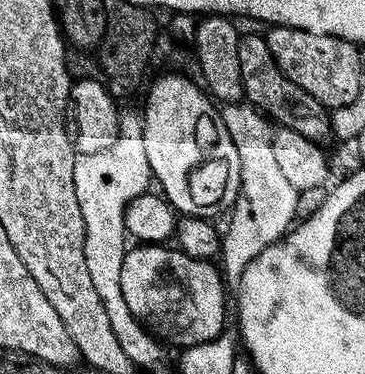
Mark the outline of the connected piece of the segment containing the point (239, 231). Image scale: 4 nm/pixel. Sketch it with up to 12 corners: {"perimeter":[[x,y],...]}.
{"perimeter":[[254,106],[220,115],[239,151],[223,277],[289,232],[299,190],[273,165],[271,125]]}

